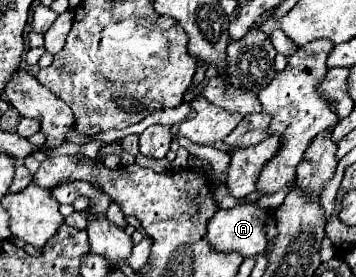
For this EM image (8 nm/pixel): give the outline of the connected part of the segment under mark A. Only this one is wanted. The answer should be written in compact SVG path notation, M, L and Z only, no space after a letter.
M242 203L232 209L218 209L216 215L208 221L206 229L206 239L210 247L218 253L238 253L242 259L246 257L256 257L264 253L268 239L264 233L264 221L266 221L266 211L258 209L252 203Z

